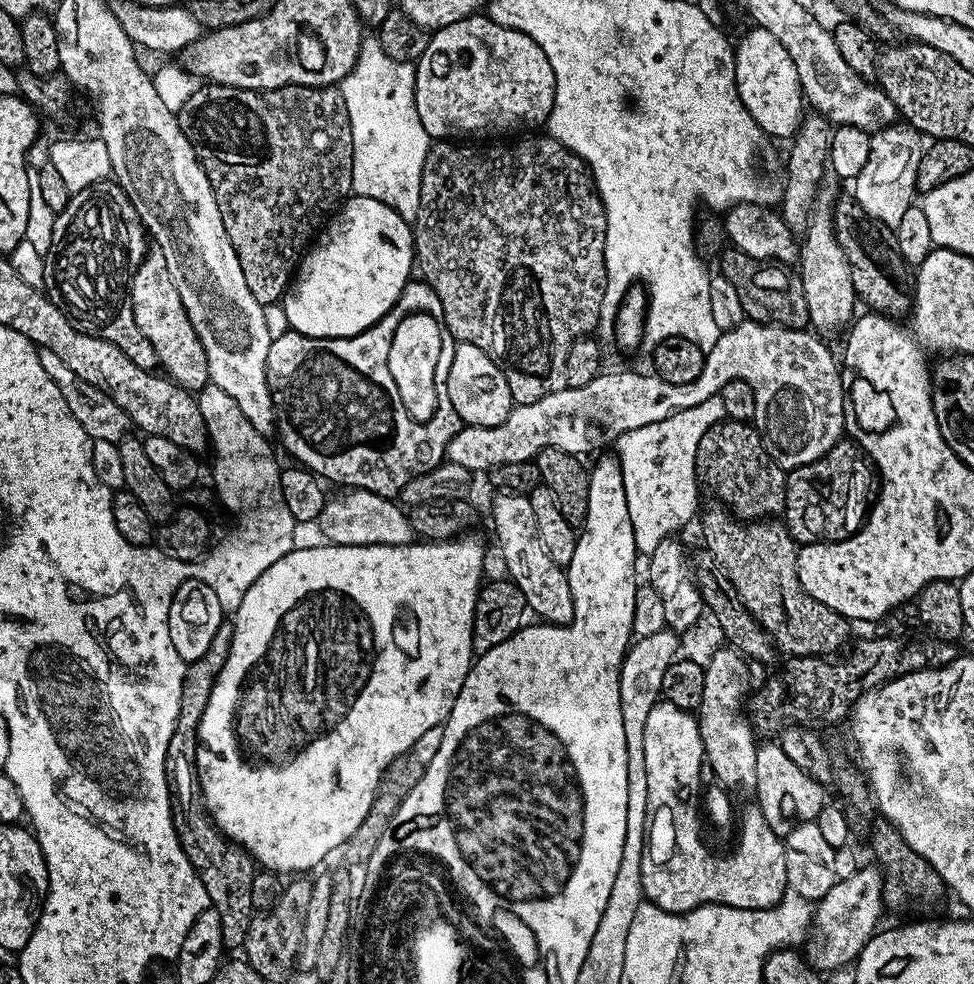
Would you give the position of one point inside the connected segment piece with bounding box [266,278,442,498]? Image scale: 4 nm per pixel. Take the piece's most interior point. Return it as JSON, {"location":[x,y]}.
{"location":[335,400]}

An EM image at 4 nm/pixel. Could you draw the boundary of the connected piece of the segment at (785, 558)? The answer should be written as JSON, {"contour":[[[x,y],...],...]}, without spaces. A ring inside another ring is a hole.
{"contour":[[[712,498],[709,501],[700,512],[707,555],[712,556],[726,578],[730,578],[730,586],[738,590],[738,598],[742,598],[746,610],[756,619],[757,625],[767,632],[773,645],[779,651],[781,648],[789,652],[792,658],[828,658],[836,654],[832,652],[840,647],[843,649],[849,643],[850,621],[806,594],[798,578],[798,545],[789,534],[788,525],[776,518],[741,520],[733,516],[719,500]]]}

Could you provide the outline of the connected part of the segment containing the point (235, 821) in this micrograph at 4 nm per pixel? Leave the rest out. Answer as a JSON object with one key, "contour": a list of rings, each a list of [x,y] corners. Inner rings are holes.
{"contour":[[[464,534],[459,538],[449,538],[447,540],[413,542],[411,544],[403,544],[402,546],[386,546],[385,544],[336,545],[330,543],[318,549],[293,548],[290,554],[278,558],[278,562],[274,562],[274,566],[270,566],[270,570],[266,570],[266,574],[262,574],[262,578],[258,578],[258,582],[254,582],[254,586],[250,586],[250,590],[246,590],[246,598],[242,598],[238,610],[234,613],[230,654],[226,658],[226,664],[220,668],[218,678],[214,682],[214,690],[210,690],[210,700],[206,702],[206,710],[202,710],[202,718],[198,722],[198,730],[196,731],[196,778],[200,794],[204,798],[204,807],[207,815],[214,821],[216,827],[224,833],[227,839],[232,840],[235,844],[241,844],[251,854],[252,859],[256,861],[261,869],[277,874],[285,874],[284,872],[308,874],[308,871],[315,864],[322,863],[335,848],[336,851],[343,849],[344,844],[350,838],[350,834],[354,834],[354,830],[358,830],[358,826],[362,826],[366,814],[370,814],[370,806],[374,802],[374,794],[378,790],[382,774],[388,769],[390,762],[394,762],[394,758],[406,754],[406,750],[410,750],[410,746],[414,746],[414,742],[418,742],[418,738],[422,738],[422,734],[426,734],[426,730],[430,730],[430,726],[438,726],[448,719],[450,710],[462,690],[462,682],[466,682],[468,671],[472,669],[474,663],[472,623],[474,622],[474,606],[482,587],[480,575],[483,572],[484,548],[472,537],[472,534]]]}

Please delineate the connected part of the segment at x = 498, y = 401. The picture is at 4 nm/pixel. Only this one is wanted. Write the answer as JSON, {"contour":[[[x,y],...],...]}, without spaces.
{"contour":[[[457,343],[453,360],[446,364],[448,369],[448,400],[452,408],[468,426],[498,426],[514,407],[510,386],[502,374],[499,364],[491,360],[478,346]]]}

